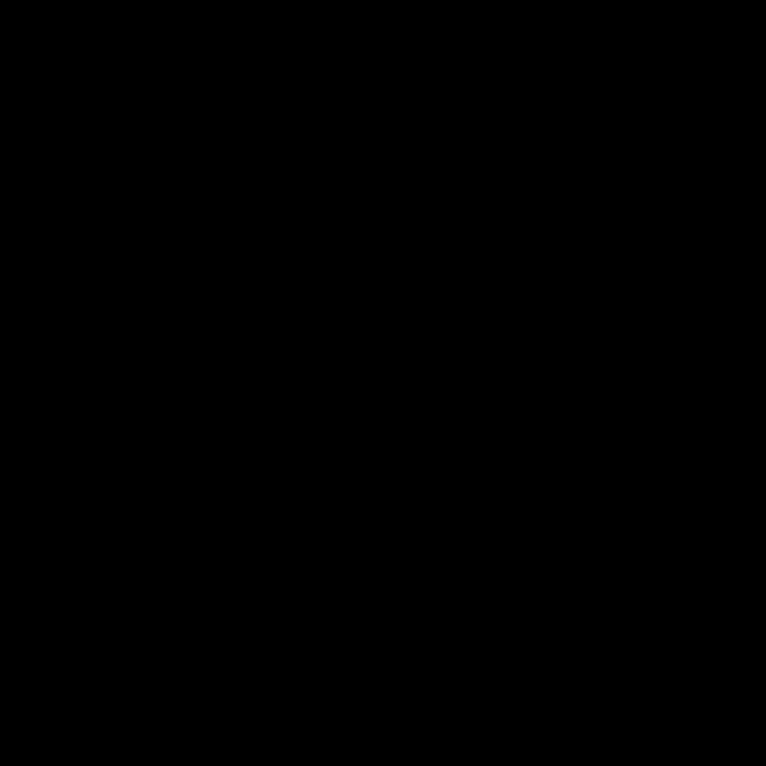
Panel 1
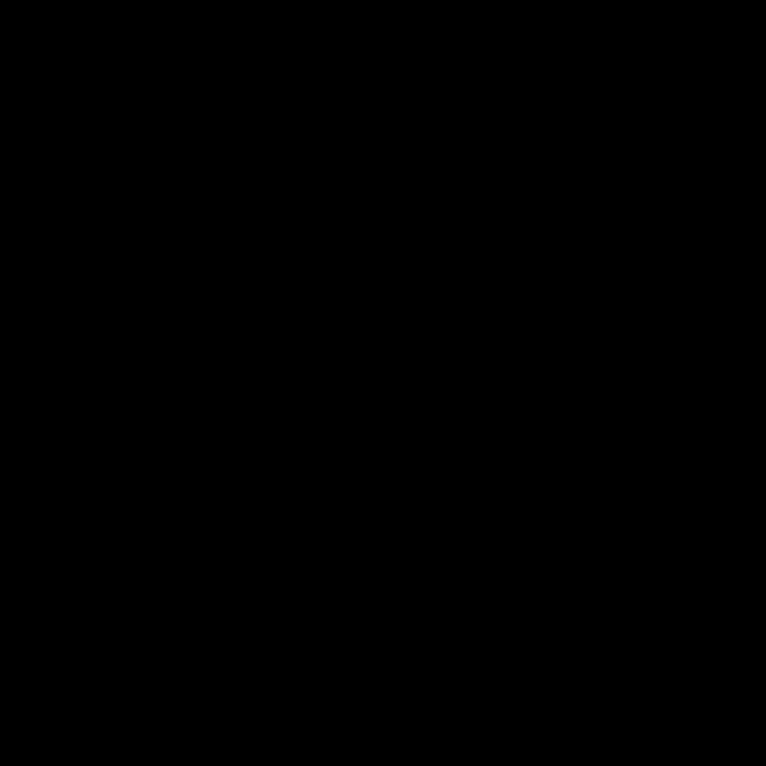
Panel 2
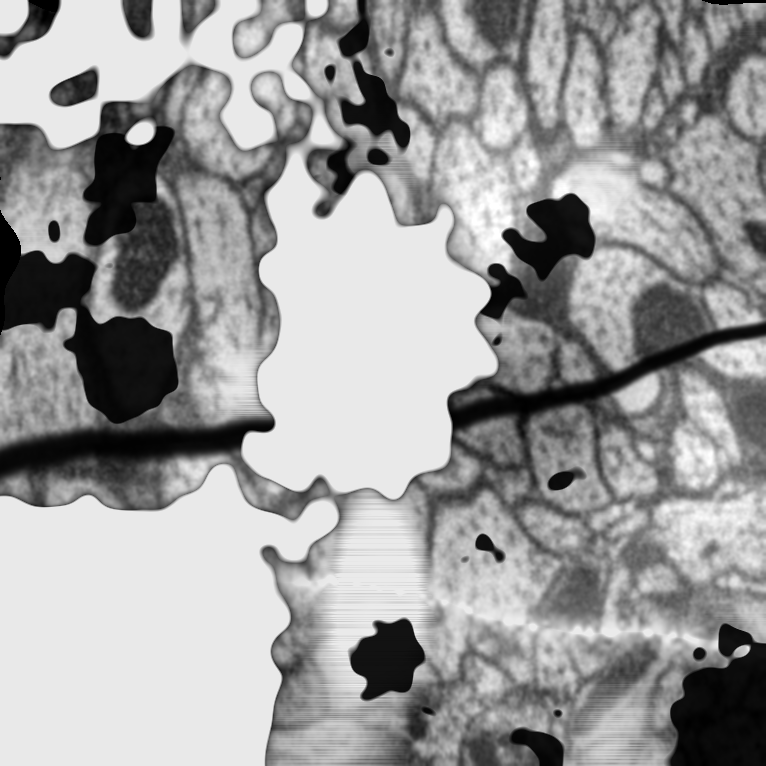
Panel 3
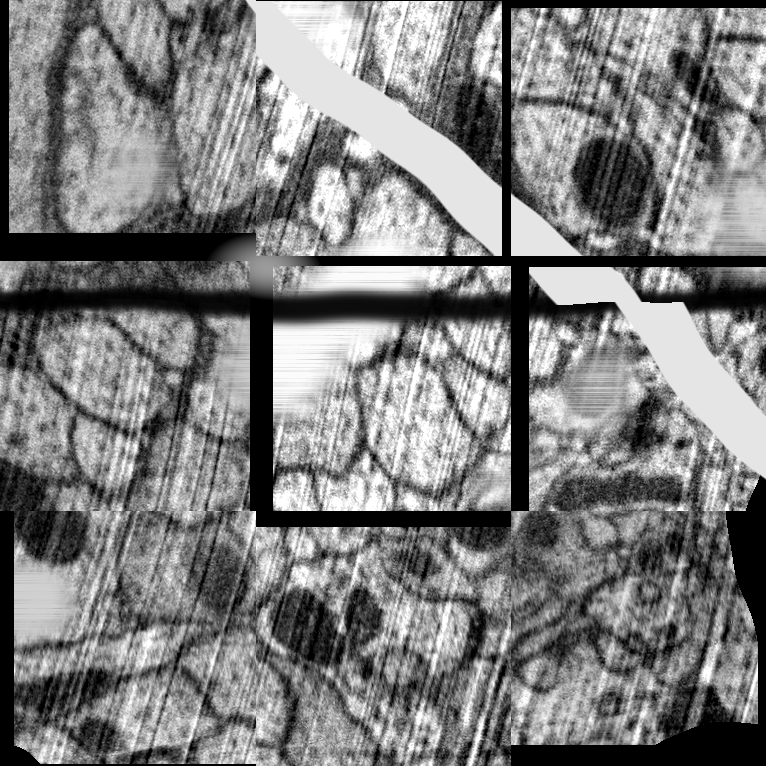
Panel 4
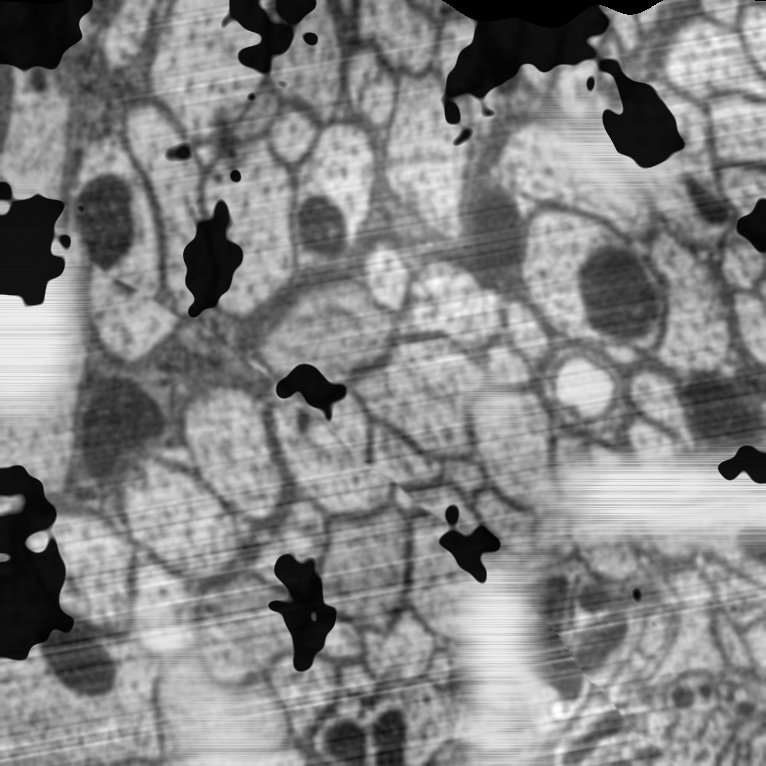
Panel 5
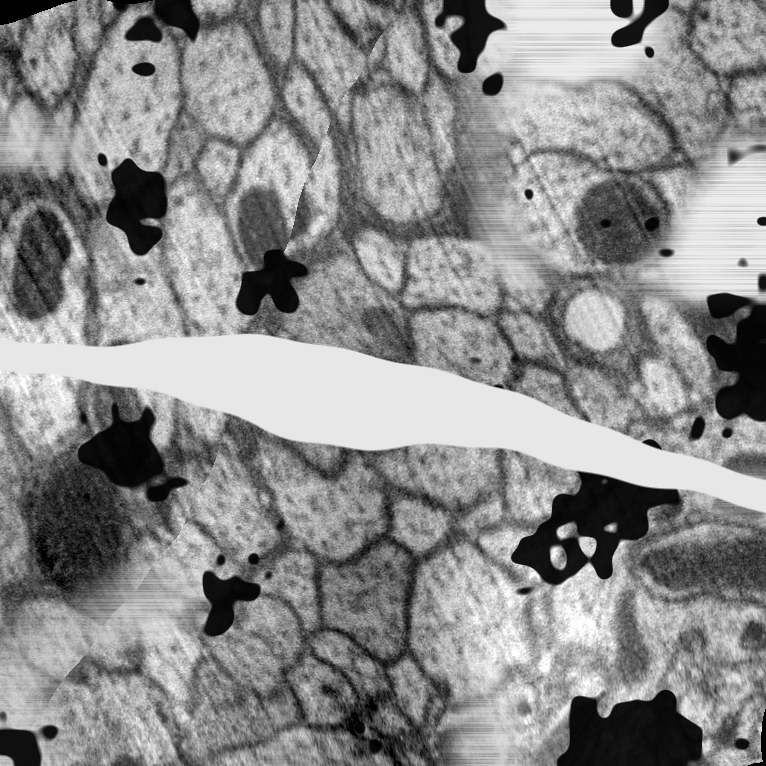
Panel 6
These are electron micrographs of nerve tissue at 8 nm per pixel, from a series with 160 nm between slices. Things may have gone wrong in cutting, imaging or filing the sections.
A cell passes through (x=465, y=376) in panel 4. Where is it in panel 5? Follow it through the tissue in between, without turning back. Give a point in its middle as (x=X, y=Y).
(x=513, y=527)

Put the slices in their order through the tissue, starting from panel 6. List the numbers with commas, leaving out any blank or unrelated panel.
6, 3, 5, 4

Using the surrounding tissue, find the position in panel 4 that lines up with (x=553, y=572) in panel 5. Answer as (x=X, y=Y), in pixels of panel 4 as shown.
(x=548, y=472)

